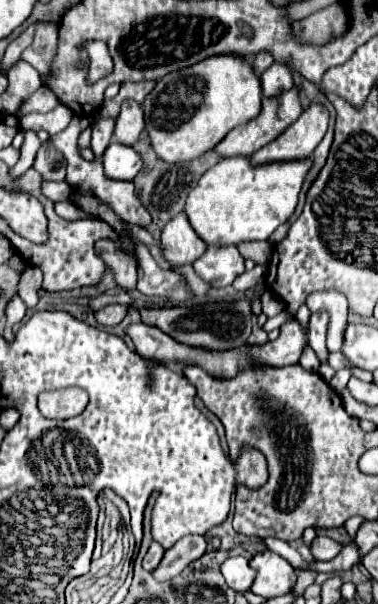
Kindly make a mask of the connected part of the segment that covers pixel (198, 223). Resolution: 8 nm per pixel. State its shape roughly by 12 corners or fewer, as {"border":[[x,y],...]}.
{"border":[[223,158],[185,214],[209,246],[267,240],[311,160]]}

